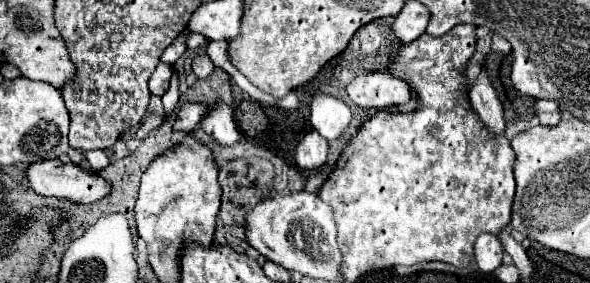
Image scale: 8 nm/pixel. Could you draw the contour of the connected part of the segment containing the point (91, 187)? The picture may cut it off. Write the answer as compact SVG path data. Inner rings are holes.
M56 160L34 162L26 168L30 188L40 196L68 198L80 204L100 200L110 192L110 184L94 172Z

